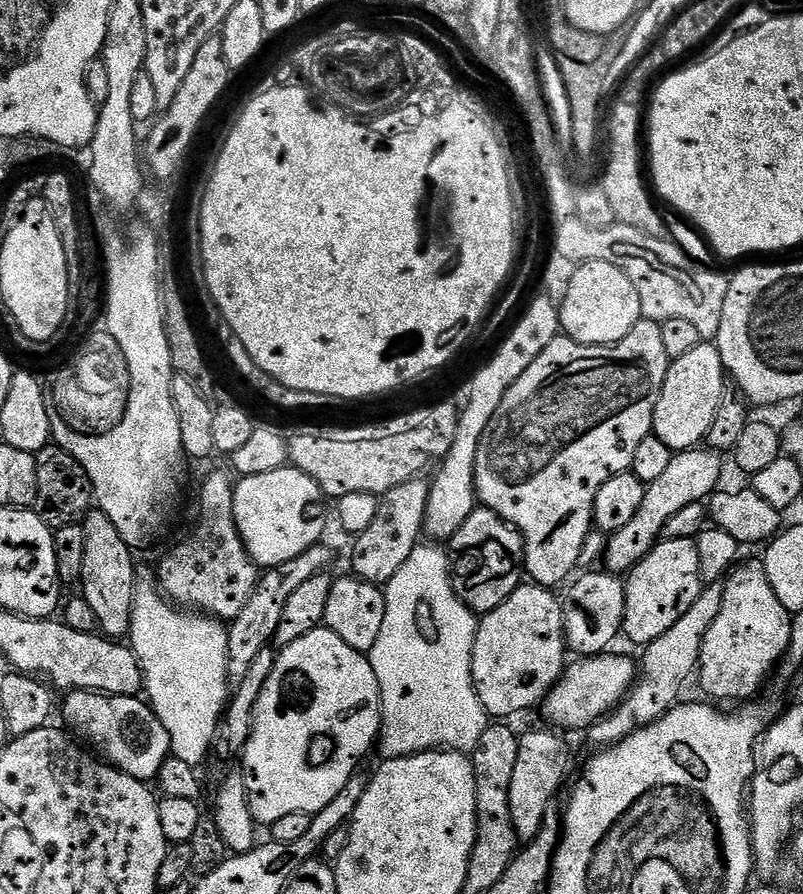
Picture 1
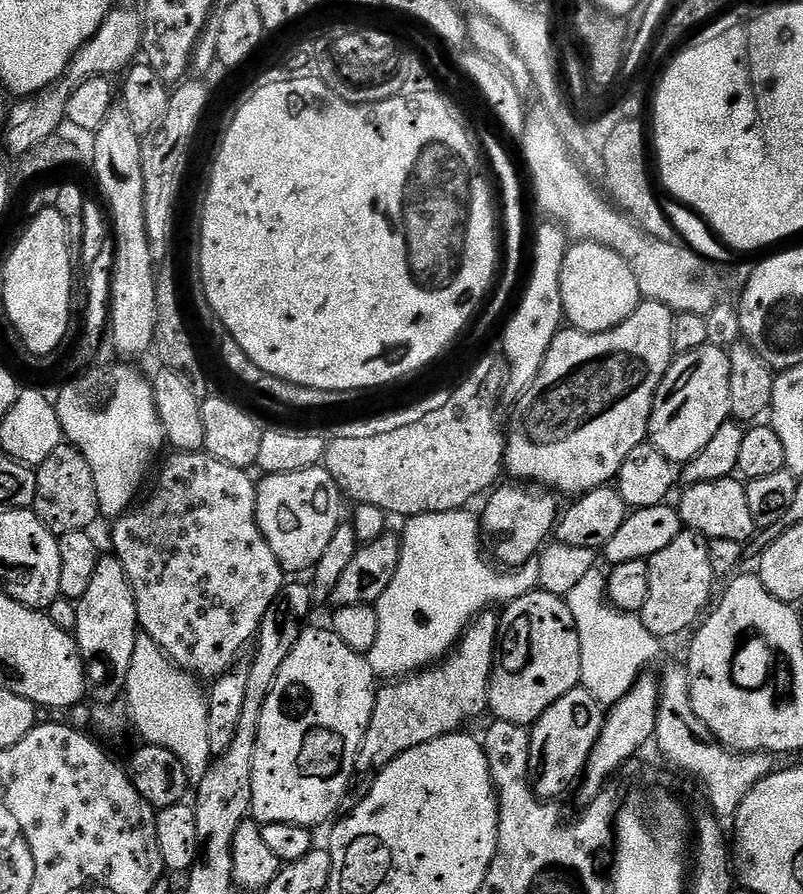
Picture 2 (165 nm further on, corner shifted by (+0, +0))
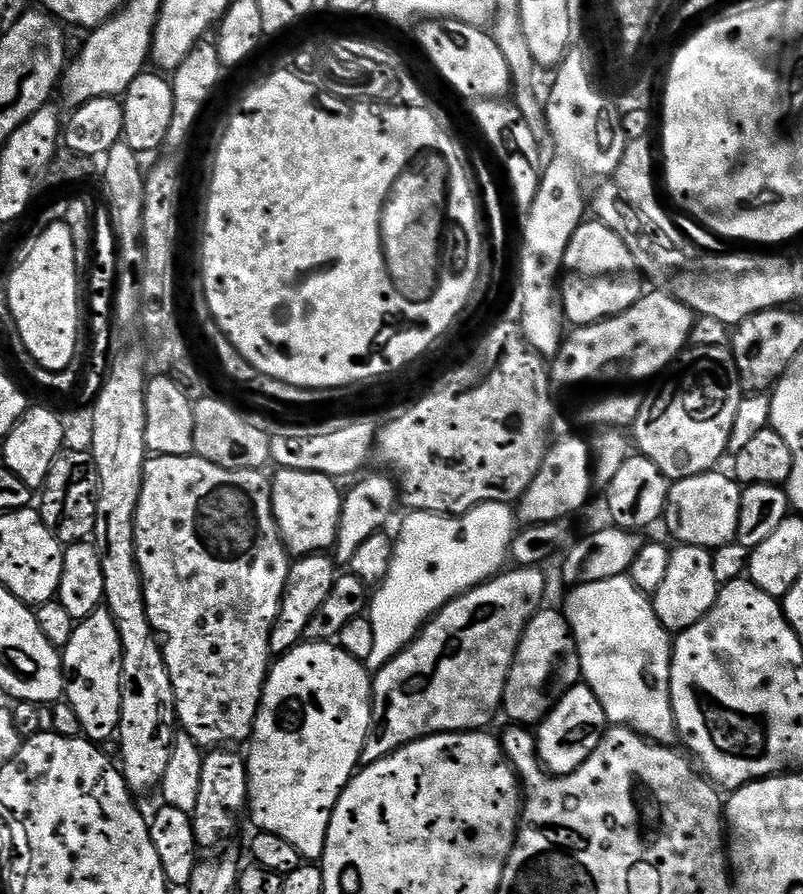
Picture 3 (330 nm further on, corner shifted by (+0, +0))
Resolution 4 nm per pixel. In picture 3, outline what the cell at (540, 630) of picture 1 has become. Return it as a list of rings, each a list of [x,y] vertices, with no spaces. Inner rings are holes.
[[[547,608],[534,613],[525,626],[504,687],[503,715],[508,715],[509,721],[525,726],[539,725],[548,715],[548,709],[581,679],[580,655],[576,652],[572,627],[563,611]]]

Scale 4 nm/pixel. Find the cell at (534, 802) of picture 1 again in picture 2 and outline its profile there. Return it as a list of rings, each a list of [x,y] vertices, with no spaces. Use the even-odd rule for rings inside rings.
[[[582,686],[562,694],[530,728],[530,766],[528,777],[541,800],[555,801],[572,783],[581,779],[588,758],[600,737],[605,709]]]

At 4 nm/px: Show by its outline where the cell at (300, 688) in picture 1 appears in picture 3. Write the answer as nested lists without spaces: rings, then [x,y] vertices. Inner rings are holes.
[[[301,642],[296,645],[295,648],[291,648],[290,651],[284,656],[279,657],[268,669],[268,679],[264,682],[264,692],[260,695],[260,709],[256,711],[256,723],[252,726],[252,734],[250,737],[250,745],[252,749],[246,752],[246,759],[248,762],[248,807],[247,811],[252,812],[252,820],[257,825],[255,826],[259,831],[269,832],[270,834],[278,834],[278,838],[286,838],[286,842],[290,842],[290,846],[294,846],[294,850],[298,850],[298,854],[301,858],[308,862],[316,862],[323,857],[324,847],[326,846],[326,834],[328,833],[328,827],[330,826],[330,818],[332,817],[332,811],[334,806],[338,802],[338,798],[344,793],[344,787],[352,780],[354,773],[357,771],[360,764],[360,755],[364,749],[364,743],[368,737],[368,732],[372,728],[372,682],[373,677],[370,675],[367,667],[361,661],[355,660],[350,654],[346,654],[335,643],[332,642]]]

